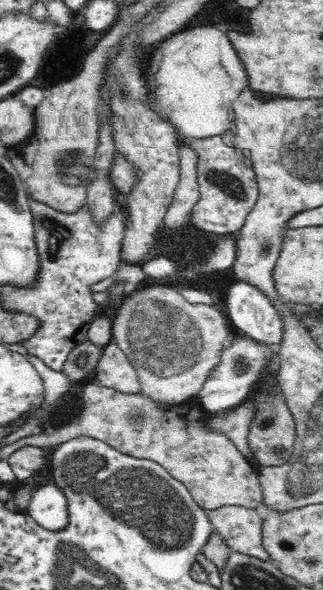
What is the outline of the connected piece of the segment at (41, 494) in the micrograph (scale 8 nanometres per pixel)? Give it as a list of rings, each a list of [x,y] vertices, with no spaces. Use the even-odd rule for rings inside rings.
[[[54,483],[33,491],[26,513],[50,531],[58,531],[68,523],[68,502],[62,490]]]

